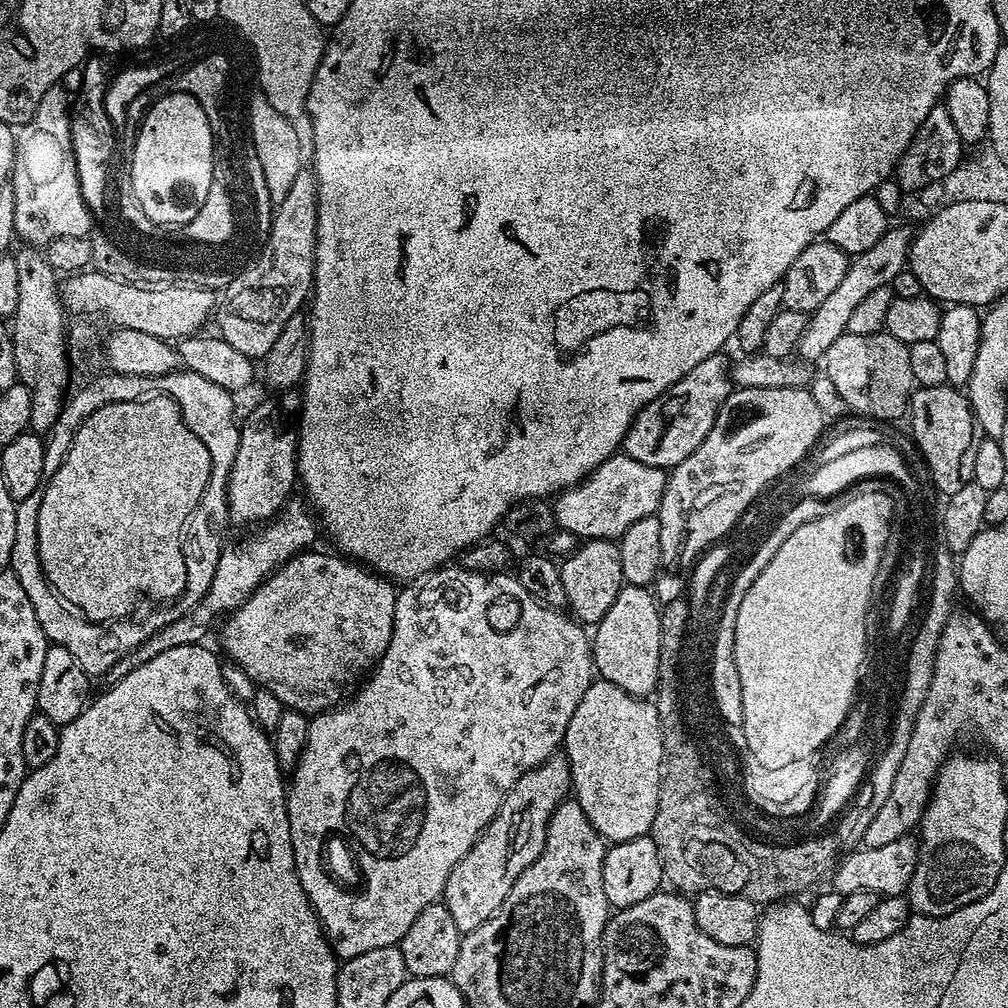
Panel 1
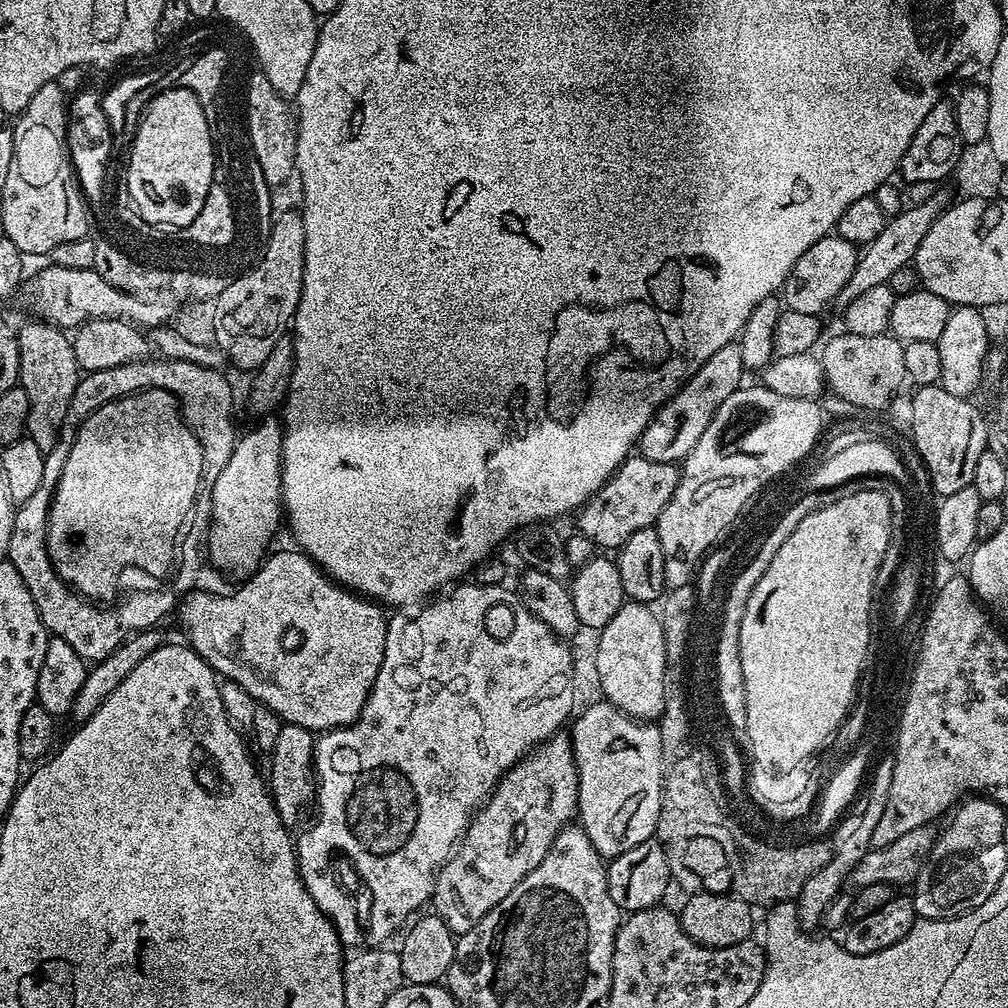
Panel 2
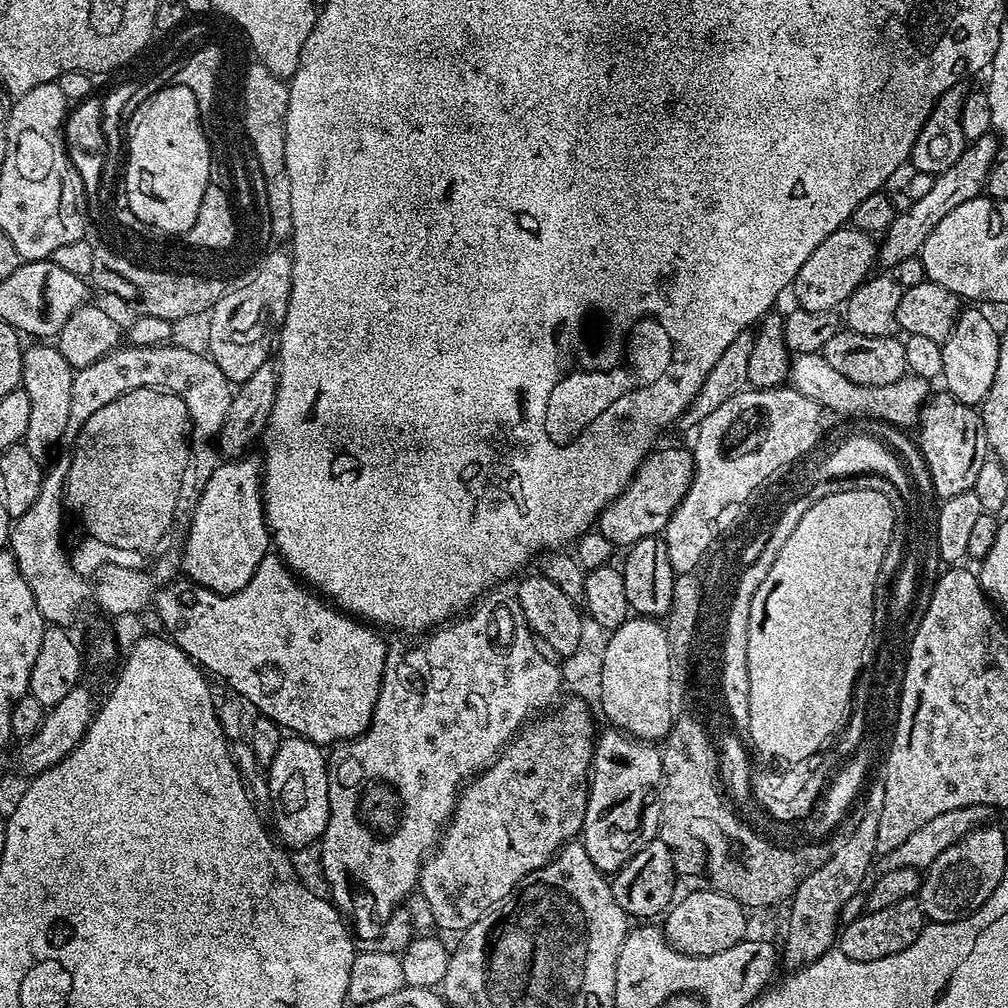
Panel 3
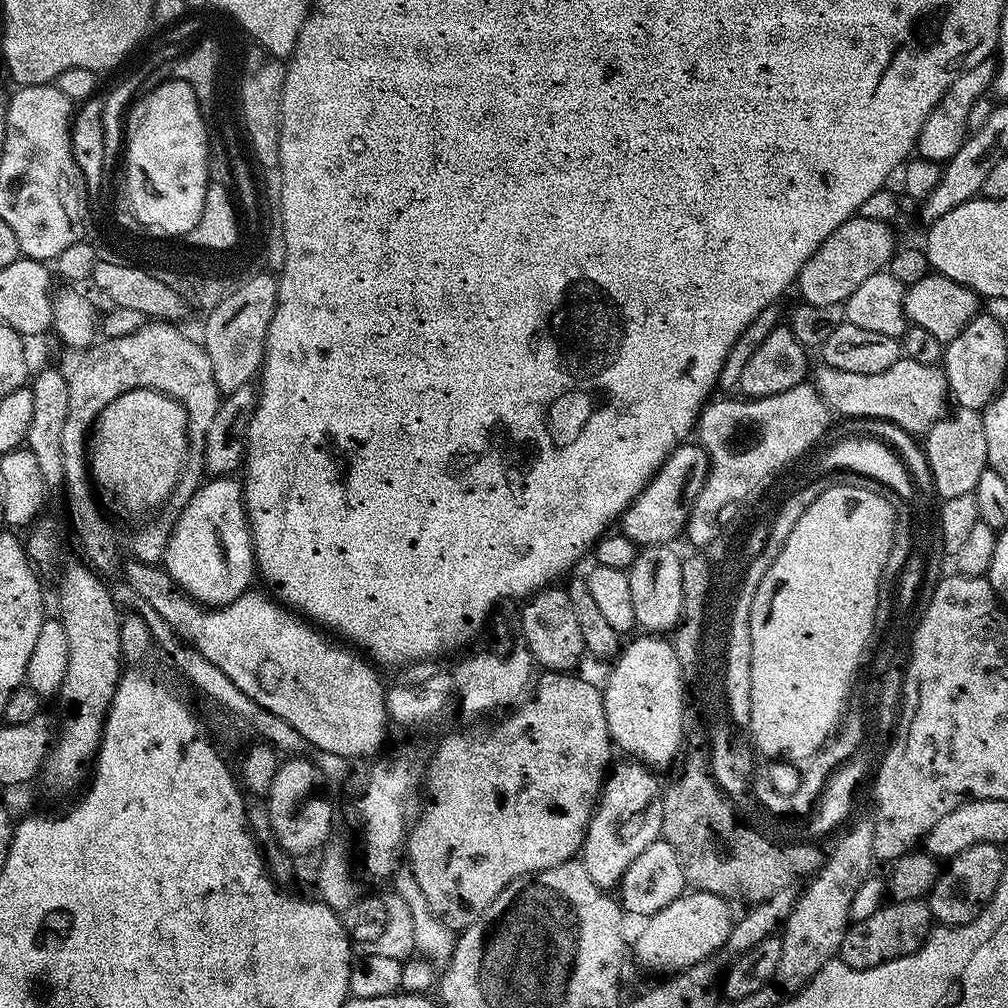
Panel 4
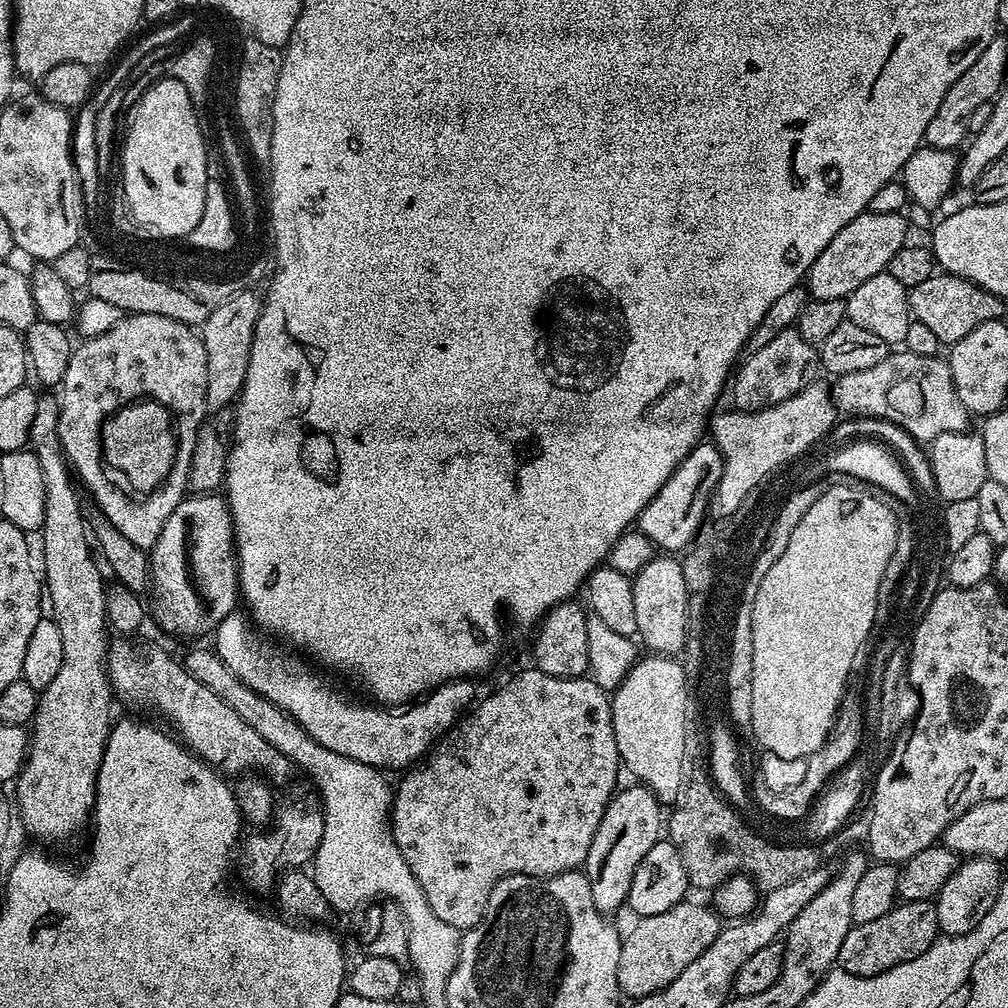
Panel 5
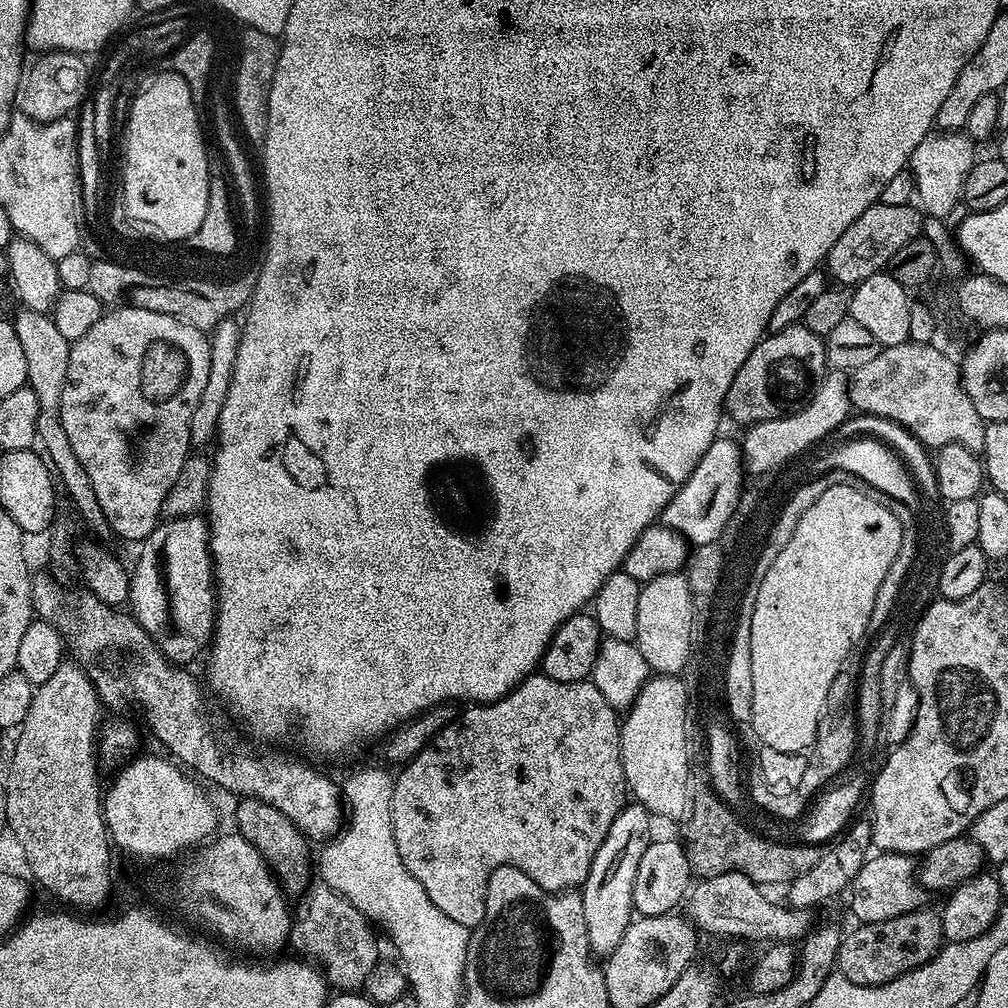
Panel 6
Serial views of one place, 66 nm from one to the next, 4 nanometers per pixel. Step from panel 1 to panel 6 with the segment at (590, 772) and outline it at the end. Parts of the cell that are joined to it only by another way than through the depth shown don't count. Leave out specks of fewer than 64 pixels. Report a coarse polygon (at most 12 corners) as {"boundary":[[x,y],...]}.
{"boundary":[[635,802],[610,822],[580,897],[588,946],[607,958],[634,919],[653,839]]}

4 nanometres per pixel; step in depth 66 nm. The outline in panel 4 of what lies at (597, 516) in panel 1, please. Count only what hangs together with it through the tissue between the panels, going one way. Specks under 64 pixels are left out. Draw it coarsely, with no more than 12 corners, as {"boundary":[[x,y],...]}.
{"boundary":[[677,443],[619,517],[637,546],[671,545],[708,477]]}

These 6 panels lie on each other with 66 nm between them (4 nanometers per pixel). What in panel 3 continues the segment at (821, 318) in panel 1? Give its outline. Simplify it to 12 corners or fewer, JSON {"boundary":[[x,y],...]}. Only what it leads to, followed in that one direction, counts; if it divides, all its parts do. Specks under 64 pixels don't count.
{"boundary":[[997,137],[971,141],[883,232],[878,264],[919,256],[950,210],[985,191]]}

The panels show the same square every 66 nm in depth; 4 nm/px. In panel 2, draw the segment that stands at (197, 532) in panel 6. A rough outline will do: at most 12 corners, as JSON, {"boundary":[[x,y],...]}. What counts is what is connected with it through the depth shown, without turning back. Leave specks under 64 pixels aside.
{"boundary":[[282,424],[241,435],[206,556],[247,578],[282,524]]}

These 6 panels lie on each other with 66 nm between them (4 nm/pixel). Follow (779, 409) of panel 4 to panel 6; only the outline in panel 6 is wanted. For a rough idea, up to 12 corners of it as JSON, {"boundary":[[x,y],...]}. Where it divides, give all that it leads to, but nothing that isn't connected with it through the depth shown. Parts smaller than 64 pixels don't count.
{"boundary":[[824,373],[806,402],[747,429],[749,473],[780,470],[853,411],[849,377]]}

